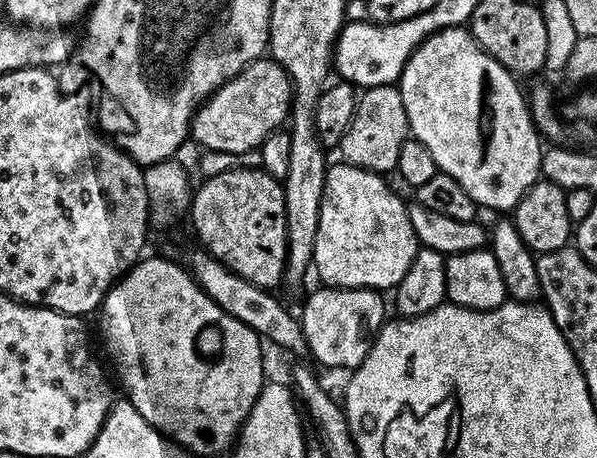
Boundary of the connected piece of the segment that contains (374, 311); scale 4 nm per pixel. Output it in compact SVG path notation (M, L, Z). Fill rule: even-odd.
M325 286L320 289L306 300L301 314L299 310L301 334L309 346L309 354L314 358L314 363L322 362L333 370L352 372L365 359L378 332L387 321L386 299L384 302L381 299L384 297L372 288L342 290L339 286Z

